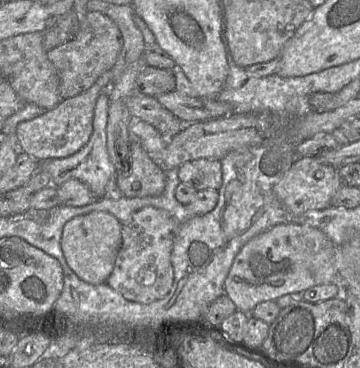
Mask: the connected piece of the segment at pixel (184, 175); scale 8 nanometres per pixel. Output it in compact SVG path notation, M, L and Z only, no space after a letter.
M196 159L178 167L179 181L190 185L197 191L219 190L222 185L221 160Z

